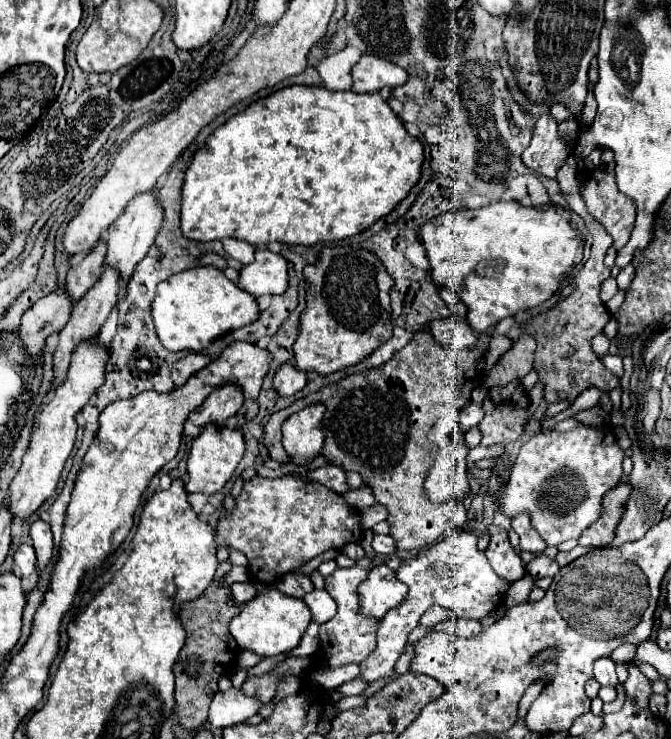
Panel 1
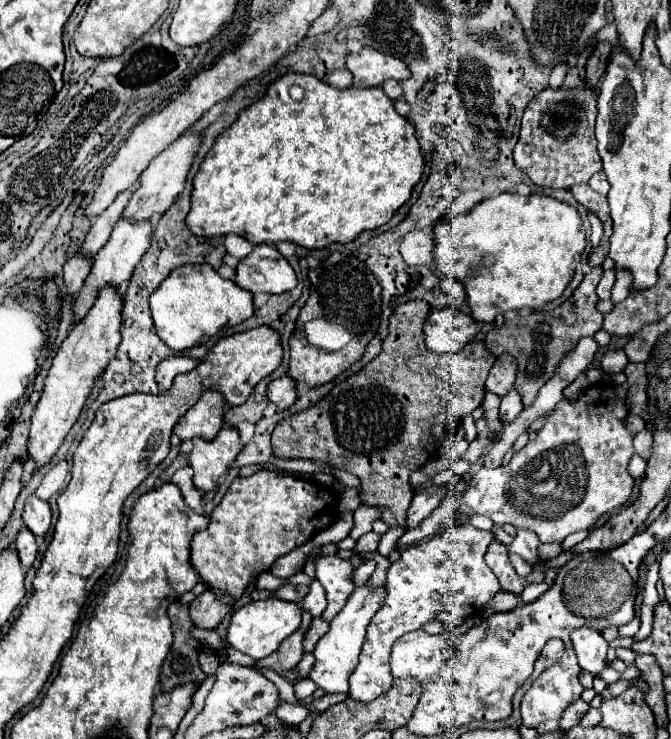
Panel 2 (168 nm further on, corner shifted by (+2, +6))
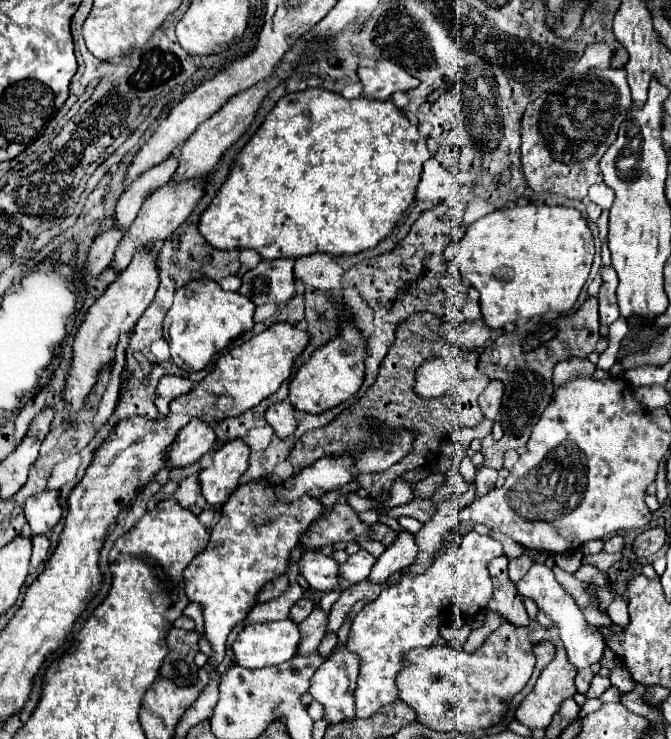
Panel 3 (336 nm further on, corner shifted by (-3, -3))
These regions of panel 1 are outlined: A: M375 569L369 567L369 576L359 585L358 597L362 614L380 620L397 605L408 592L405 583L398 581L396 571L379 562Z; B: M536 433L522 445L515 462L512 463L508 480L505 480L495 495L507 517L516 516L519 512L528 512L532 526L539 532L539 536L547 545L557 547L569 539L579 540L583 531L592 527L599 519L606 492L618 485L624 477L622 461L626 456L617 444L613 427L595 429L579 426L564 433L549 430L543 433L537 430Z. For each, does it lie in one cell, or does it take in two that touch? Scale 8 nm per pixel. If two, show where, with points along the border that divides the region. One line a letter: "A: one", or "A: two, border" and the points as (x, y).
A: one
B: one

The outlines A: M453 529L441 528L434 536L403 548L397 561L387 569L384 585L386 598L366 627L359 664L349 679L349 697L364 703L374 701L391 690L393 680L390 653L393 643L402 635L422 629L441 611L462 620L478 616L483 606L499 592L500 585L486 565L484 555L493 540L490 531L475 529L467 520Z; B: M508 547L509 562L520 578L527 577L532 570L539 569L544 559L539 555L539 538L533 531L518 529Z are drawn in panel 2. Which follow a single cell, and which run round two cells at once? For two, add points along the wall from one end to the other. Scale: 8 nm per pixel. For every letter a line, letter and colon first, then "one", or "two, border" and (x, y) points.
A: one
B: two, border (509, 552), (512, 551), (518, 554), (532, 569)

